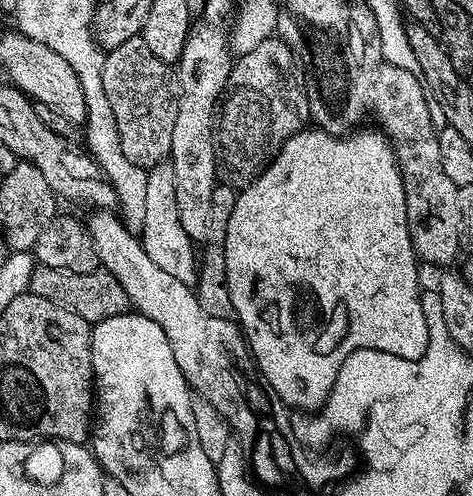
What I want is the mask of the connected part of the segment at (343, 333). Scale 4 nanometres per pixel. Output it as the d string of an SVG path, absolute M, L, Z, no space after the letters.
M304 129L296 131L279 149L279 153L269 162L269 166L251 183L240 188L235 205L231 209L231 221L227 221L227 237L225 238L225 260L227 261L227 289L231 293L231 305L236 322L241 322L245 330L245 339L249 342L248 354L253 356L256 370L262 379L269 384L286 407L308 413L316 413L327 401L331 389L335 385L335 377L339 377L339 369L351 353L359 349L379 349L396 352L397 319L417 319L417 351L418 356L426 353L429 330L425 317L425 306L421 303L423 286L417 280L417 250L413 248L411 233L407 225L407 197L403 189L403 177L397 164L393 147L380 129L374 131L354 130L344 137L328 135L320 129Z

